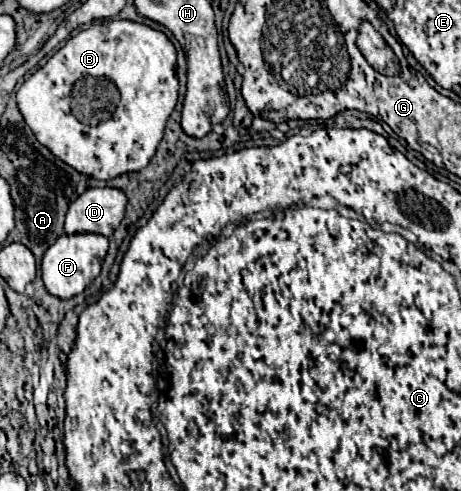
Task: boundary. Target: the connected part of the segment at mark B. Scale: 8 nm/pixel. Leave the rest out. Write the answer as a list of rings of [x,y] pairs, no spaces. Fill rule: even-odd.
[[[114,19],[114,21],[104,21],[104,23],[94,23],[90,29],[80,31],[78,35],[70,37],[66,41],[66,45],[54,53],[48,63],[44,67],[40,67],[34,75],[30,75],[24,85],[18,89],[16,99],[18,99],[18,109],[26,121],[26,125],[30,125],[34,137],[46,147],[50,149],[50,153],[54,153],[54,157],[58,157],[62,163],[70,165],[72,169],[78,169],[78,173],[94,177],[94,179],[114,179],[120,177],[124,173],[134,173],[134,171],[142,171],[154,157],[158,143],[164,137],[164,129],[166,129],[166,121],[170,117],[170,113],[176,107],[178,101],[179,81],[176,76],[176,49],[174,45],[168,41],[168,37],[162,31],[154,31],[148,25],[140,25],[140,23],[132,23],[132,21],[122,21],[122,19]]]

